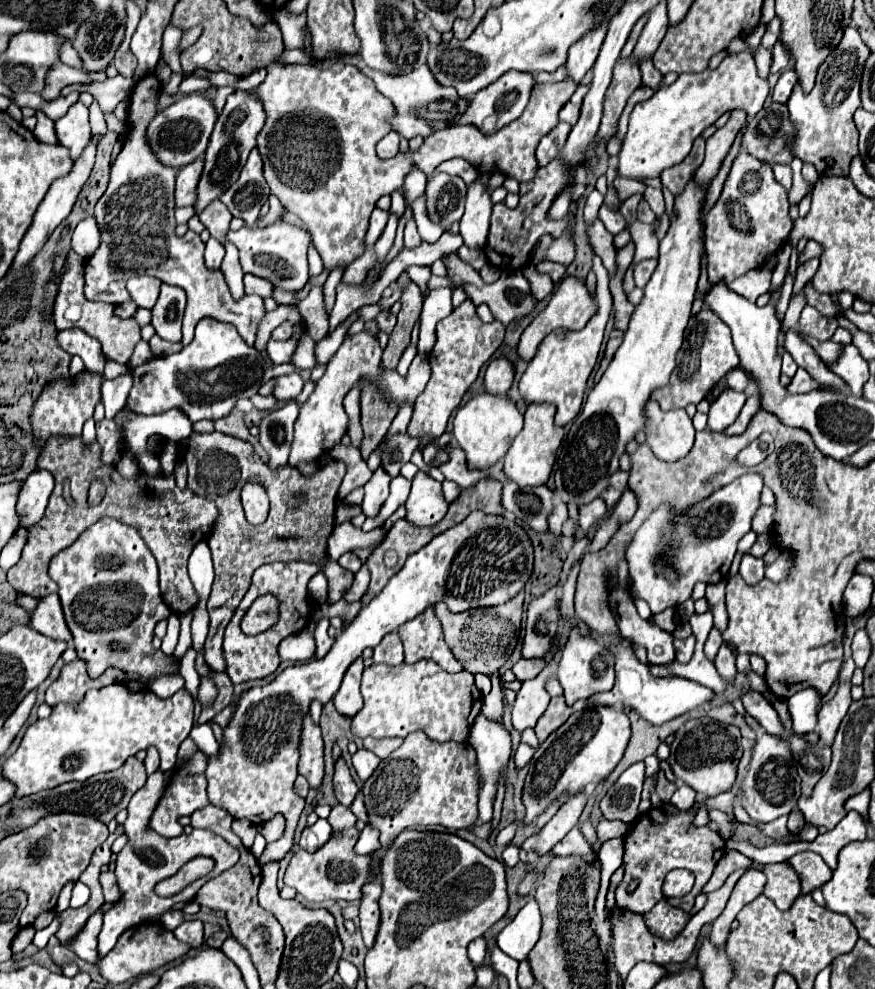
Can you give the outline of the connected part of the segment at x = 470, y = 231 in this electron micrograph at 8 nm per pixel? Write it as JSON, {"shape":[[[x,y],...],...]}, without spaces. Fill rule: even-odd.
{"shape":[[[481,174],[479,180],[469,186],[467,200],[465,200],[465,214],[459,222],[465,246],[471,250],[483,250],[483,244],[487,244],[489,218],[493,208],[493,202],[485,190],[487,180],[489,174]]]}

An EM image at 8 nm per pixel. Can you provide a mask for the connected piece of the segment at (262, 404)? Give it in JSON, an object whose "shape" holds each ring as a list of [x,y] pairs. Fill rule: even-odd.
{"shape":[[[255,394],[251,400],[253,400],[253,406],[257,406],[259,410],[273,410],[279,404],[279,400],[273,394],[269,394],[269,396]]]}

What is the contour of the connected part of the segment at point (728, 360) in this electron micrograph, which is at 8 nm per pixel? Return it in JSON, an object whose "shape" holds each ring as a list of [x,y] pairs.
{"shape":[[[707,306],[693,316],[687,324],[687,334],[681,346],[681,352],[677,356],[677,368],[671,374],[671,380],[665,388],[659,388],[651,394],[653,400],[659,402],[663,410],[675,410],[675,408],[687,408],[689,404],[699,404],[711,390],[713,386],[723,378],[723,374],[729,368],[735,368],[739,364],[739,354],[735,352],[733,340],[731,340],[731,330],[715,312],[711,312]]]}

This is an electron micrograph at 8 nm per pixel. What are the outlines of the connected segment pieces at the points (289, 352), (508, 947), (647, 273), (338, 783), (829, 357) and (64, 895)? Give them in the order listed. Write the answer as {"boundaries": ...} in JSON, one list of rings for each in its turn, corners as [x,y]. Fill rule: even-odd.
{"boundaries":[[[[271,338],[269,344],[267,344],[267,354],[275,364],[288,363],[296,350],[297,344],[298,339],[279,341]]],[[[531,900],[521,908],[521,912],[513,918],[513,922],[499,932],[497,944],[507,956],[521,962],[527,958],[529,950],[539,940],[539,930],[541,930],[541,914],[537,902]]],[[[647,258],[647,260],[641,260],[637,266],[635,266],[635,284],[639,286],[639,288],[645,288],[645,284],[647,284],[647,280],[651,278],[651,272],[655,272],[655,264],[657,264],[657,260],[655,258]]],[[[337,758],[335,762],[335,776],[333,776],[333,788],[335,788],[335,798],[339,800],[339,804],[343,806],[351,806],[351,802],[355,800],[359,788],[351,778],[351,772],[345,764],[343,758]]],[[[809,338],[809,344],[815,348],[815,352],[821,356],[825,364],[833,364],[833,360],[839,358],[839,352],[843,350],[841,344],[835,344],[835,342],[817,342]]],[[[69,882],[61,890],[58,901],[57,901],[56,911],[62,912],[66,910],[67,908],[69,908],[69,901],[71,898],[71,892],[74,884],[75,883],[73,882]]]]}

